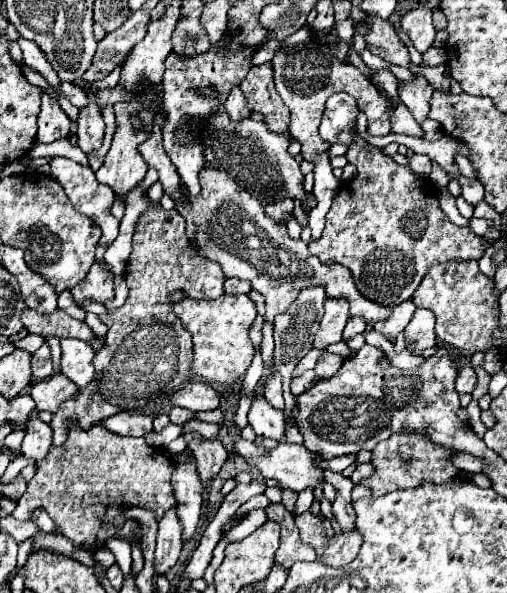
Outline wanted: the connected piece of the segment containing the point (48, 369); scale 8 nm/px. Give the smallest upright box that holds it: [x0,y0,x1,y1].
[32,344,52,380]

